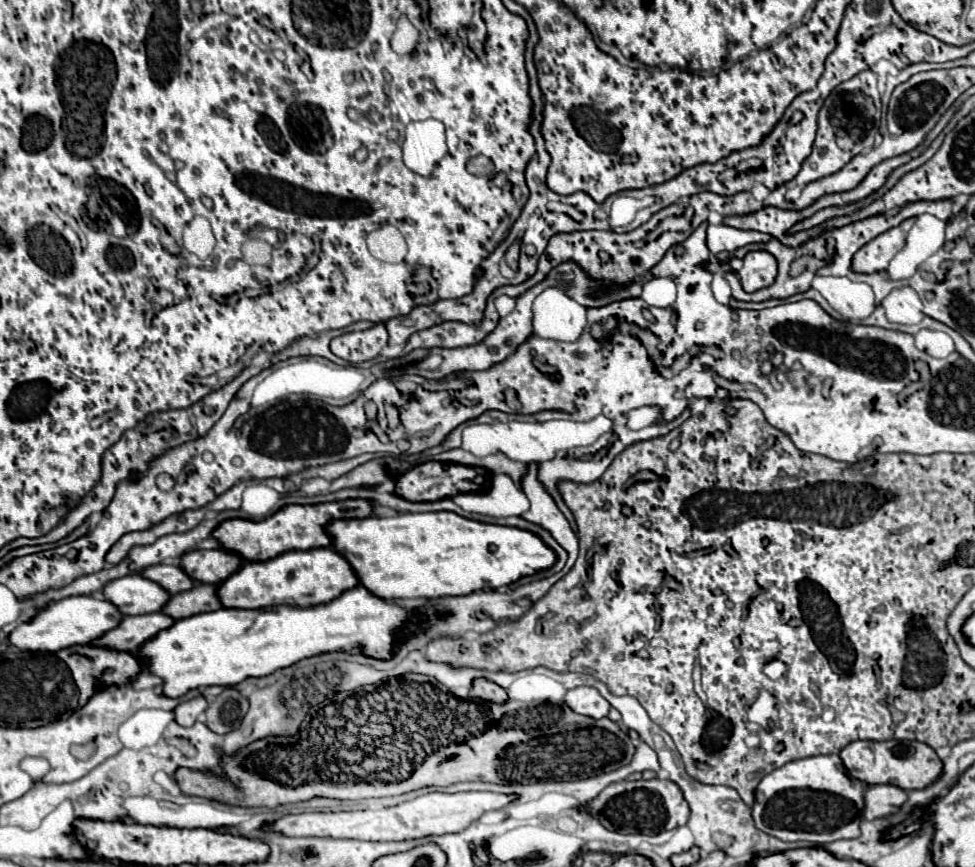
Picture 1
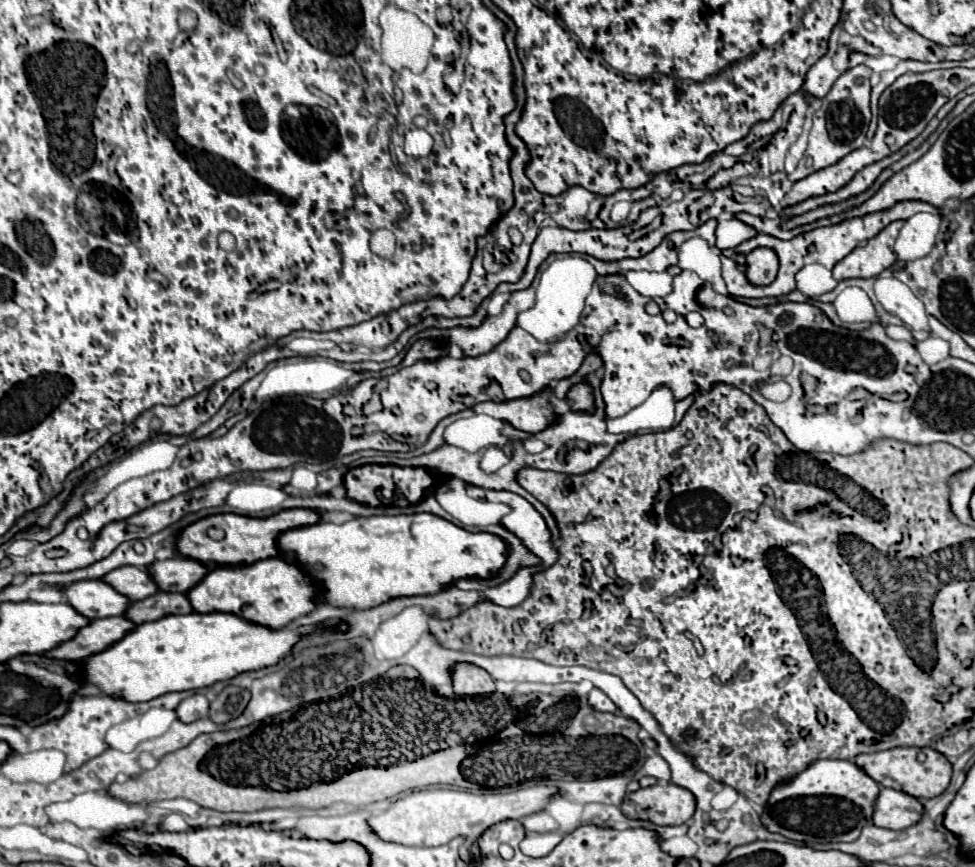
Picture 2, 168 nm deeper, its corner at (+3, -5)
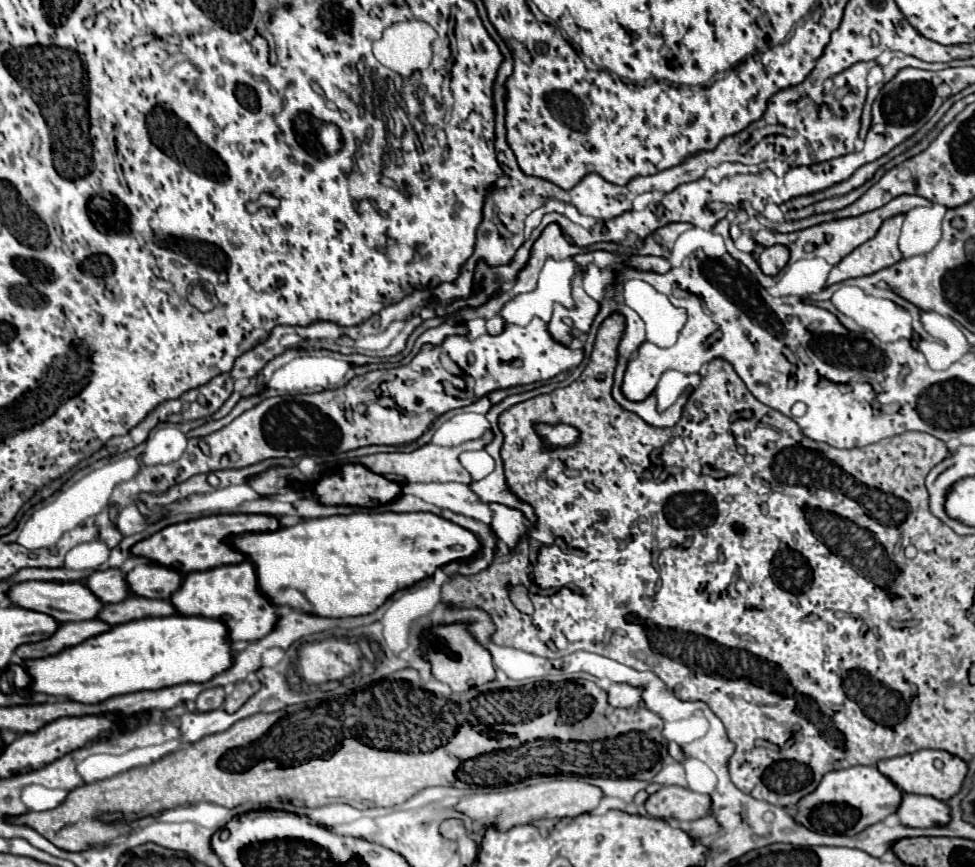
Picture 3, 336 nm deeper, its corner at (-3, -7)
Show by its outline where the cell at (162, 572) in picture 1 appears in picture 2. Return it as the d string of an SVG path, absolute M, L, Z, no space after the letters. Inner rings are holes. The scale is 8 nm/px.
M130 565L118 567L110 573L106 573L104 577L100 577L100 581L108 583L114 591L128 597L130 601L146 599L148 595L154 595L158 591L158 587L156 587L156 583L152 583L152 577L148 575L148 571L136 569Z

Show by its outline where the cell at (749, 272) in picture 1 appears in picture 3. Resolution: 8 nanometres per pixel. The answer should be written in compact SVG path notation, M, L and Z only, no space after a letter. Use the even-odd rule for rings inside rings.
M772 245L772 247L766 247L760 255L760 269L764 271L764 275L778 275L788 263L788 249L784 245Z

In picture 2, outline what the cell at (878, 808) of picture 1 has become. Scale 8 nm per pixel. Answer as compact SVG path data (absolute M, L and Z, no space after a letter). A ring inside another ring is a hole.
M882 789L880 797L876 801L876 811L874 811L874 823L878 827L888 827L888 829L908 829L916 825L924 815L924 805L896 789Z

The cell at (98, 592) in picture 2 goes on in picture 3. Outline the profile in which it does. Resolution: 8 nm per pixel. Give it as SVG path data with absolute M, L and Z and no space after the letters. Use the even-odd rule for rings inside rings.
M26 581L26 583L14 585L14 587L8 591L8 597L14 601L14 605L48 613L48 615L56 617L60 623L96 619L96 617L98 617L98 609L102 609L102 601L98 601L98 597L94 597L94 593L90 593L90 589L86 589L82 583Z

